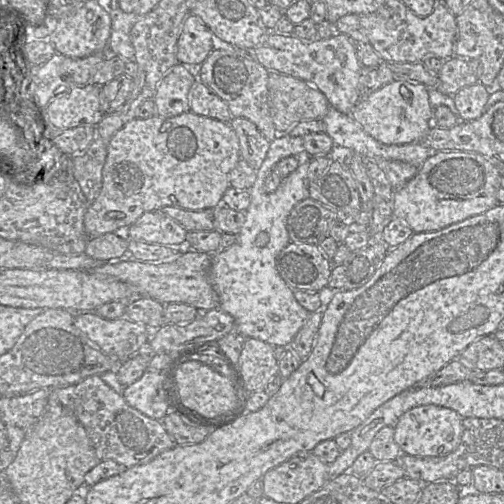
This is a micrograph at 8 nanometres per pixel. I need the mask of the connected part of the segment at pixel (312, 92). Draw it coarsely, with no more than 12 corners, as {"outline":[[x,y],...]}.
{"outline":[[269,71],[279,134],[321,119],[330,104],[314,85]]}

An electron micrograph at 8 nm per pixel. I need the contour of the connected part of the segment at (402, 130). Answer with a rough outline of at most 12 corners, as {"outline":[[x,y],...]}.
{"outline":[[396,79],[351,116],[386,145],[420,142],[434,123],[427,86]]}

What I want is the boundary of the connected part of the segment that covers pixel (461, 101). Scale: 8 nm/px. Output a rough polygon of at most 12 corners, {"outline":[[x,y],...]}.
{"outline":[[480,83],[452,97],[459,121],[482,116],[491,89]]}

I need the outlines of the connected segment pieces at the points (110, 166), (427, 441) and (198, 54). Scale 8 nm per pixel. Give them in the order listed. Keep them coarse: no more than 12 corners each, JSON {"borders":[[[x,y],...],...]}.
{"borders":[[[191,111],[111,139],[89,238],[164,207],[214,209],[241,159]],[[425,404],[396,422],[403,454],[444,456],[463,433],[453,409]],[[196,15],[183,22],[177,60],[199,67],[218,46]]]}

